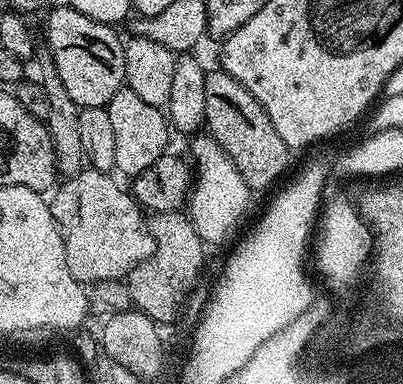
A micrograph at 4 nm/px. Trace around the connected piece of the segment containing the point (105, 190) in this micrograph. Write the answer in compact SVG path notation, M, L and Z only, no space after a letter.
M88 166L77 176L67 177L63 181L64 185L61 183L51 193L50 207L56 219L56 225L60 227L62 234L62 242L66 250L66 266L70 266L70 274L74 274L74 278L79 284L95 286L111 280L123 281L142 262L146 262L152 257L156 243L152 237L149 221L131 191L125 185L123 188L119 182L121 183L115 175L99 172L97 168Z

